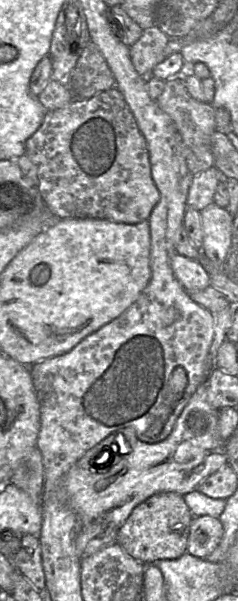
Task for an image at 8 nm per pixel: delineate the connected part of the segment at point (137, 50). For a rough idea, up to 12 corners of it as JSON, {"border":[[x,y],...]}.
{"border":[[144,29],[130,46],[136,72],[149,76],[162,62],[169,37]]}

